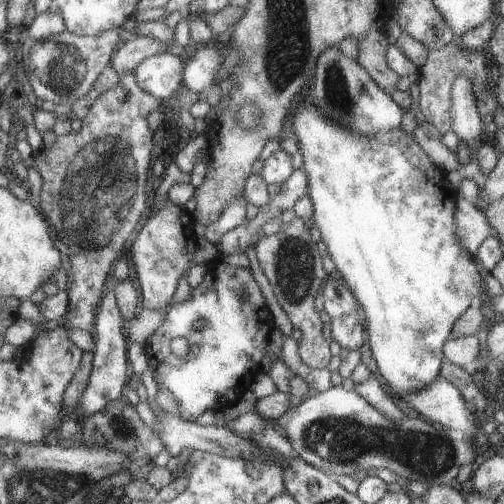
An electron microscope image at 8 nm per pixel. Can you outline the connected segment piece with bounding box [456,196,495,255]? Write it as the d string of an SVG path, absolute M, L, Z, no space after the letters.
M463 196L457 198L457 234L461 238L461 246L476 254L476 248L489 235L495 234L482 211L475 208L475 203Z

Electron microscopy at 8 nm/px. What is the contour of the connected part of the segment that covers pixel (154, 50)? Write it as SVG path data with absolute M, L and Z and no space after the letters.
M140 36L133 40L124 42L113 53L111 57L110 66L116 70L120 76L137 70L137 67L147 60L147 58L165 53L167 46L174 44L167 44L159 38L153 36Z

